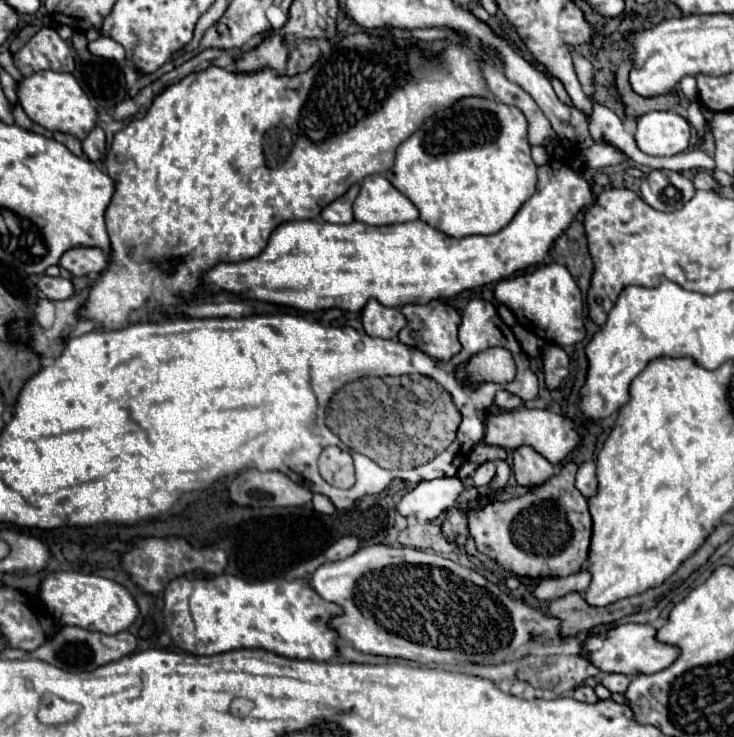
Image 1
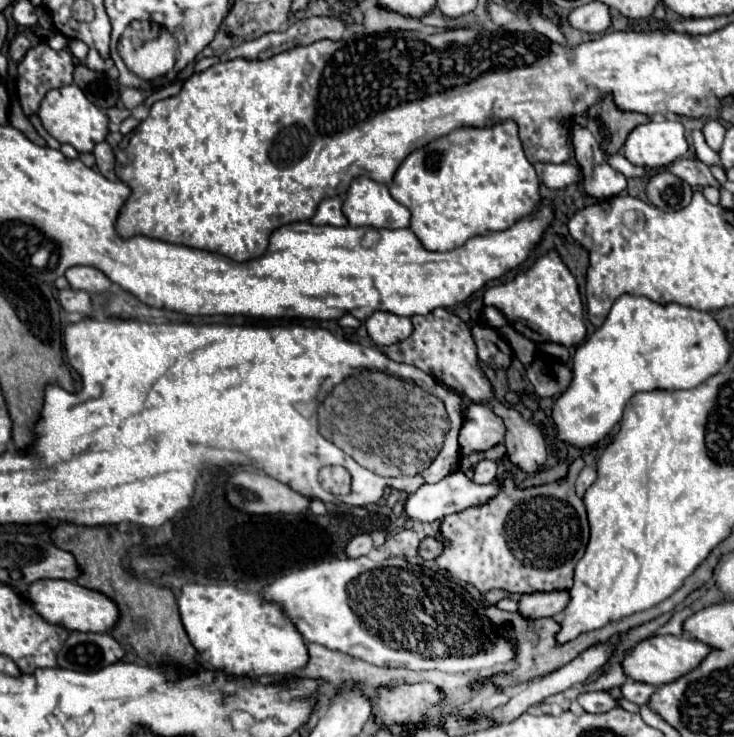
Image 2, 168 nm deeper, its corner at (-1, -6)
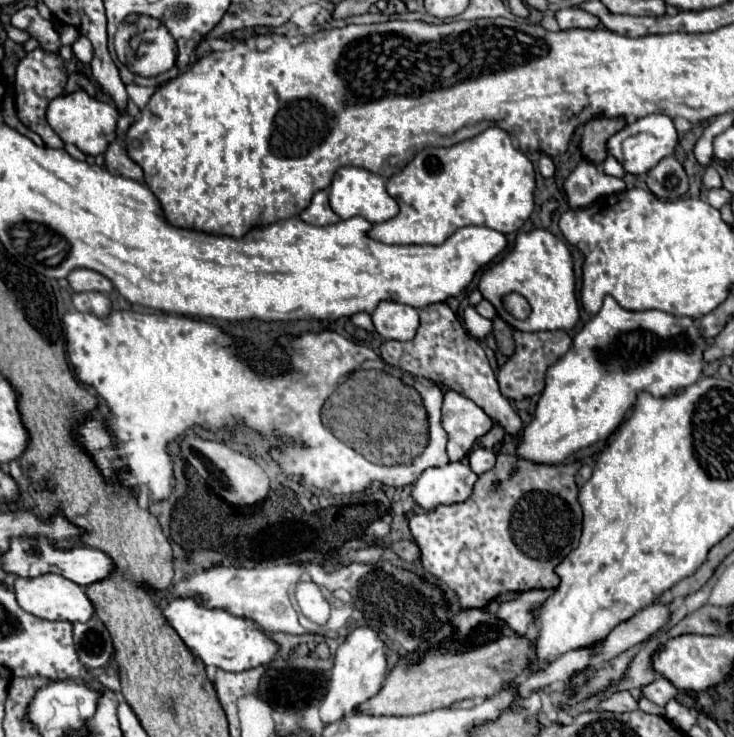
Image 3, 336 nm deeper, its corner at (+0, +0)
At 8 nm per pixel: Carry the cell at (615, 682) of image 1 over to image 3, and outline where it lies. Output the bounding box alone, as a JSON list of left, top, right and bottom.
[642,676,678,706]

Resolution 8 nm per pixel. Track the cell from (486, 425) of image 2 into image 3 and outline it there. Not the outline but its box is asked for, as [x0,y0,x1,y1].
[442,390,494,462]

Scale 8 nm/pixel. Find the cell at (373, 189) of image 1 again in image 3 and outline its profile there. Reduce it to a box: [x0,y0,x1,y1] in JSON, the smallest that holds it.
[330,166,400,224]

